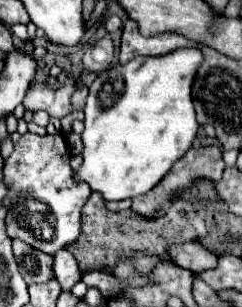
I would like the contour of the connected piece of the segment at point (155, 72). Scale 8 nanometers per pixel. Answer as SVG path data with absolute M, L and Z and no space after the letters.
M177 49L163 57L135 57L127 65L117 65L115 71L123 81L113 81L113 67L101 71L85 99L85 129L81 133L83 163L75 169L75 181L87 183L91 191L101 193L105 201L123 201L153 189L171 165L187 153L197 135L199 123L191 101L191 85L201 59L199 49Z

